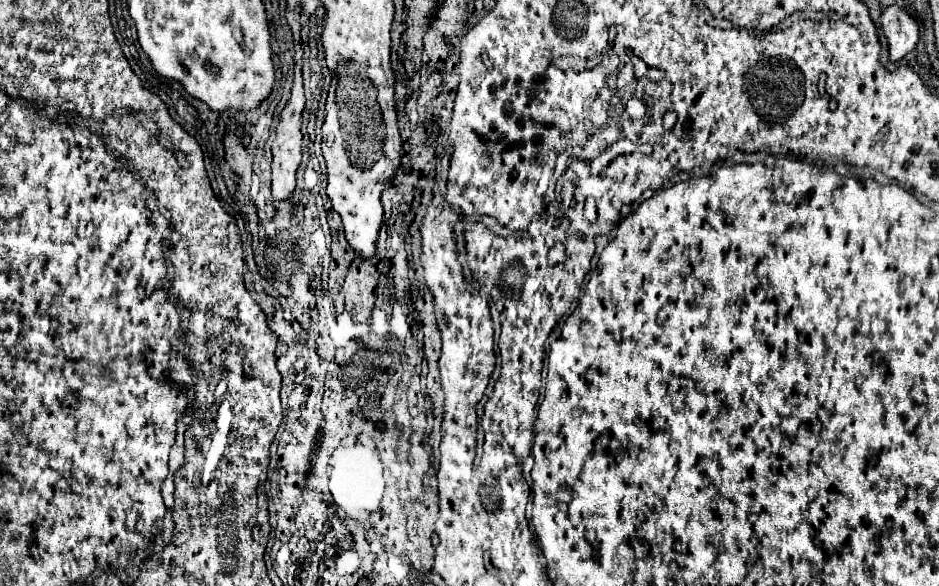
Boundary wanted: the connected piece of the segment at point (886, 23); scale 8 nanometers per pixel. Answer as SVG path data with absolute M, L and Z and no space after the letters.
M888 6L882 12L880 24L884 28L888 48L890 48L890 60L898 62L908 52L912 52L920 38L920 24L910 14L910 10L902 6Z

